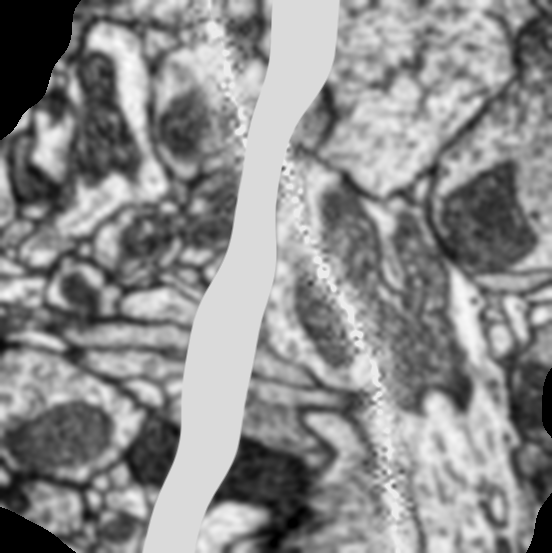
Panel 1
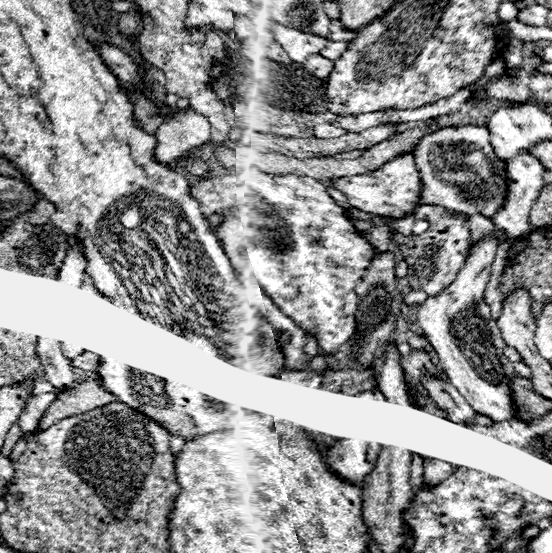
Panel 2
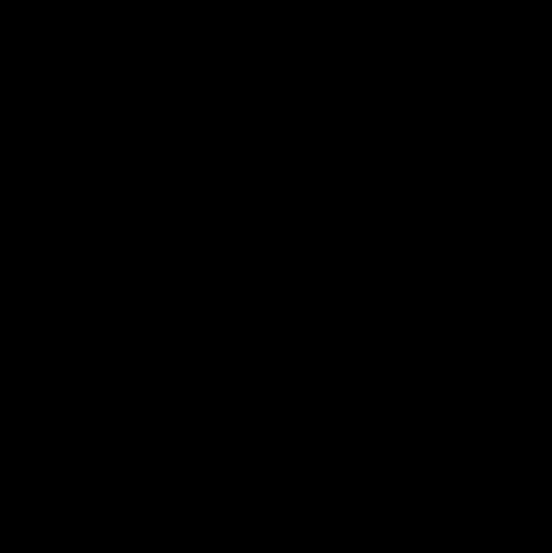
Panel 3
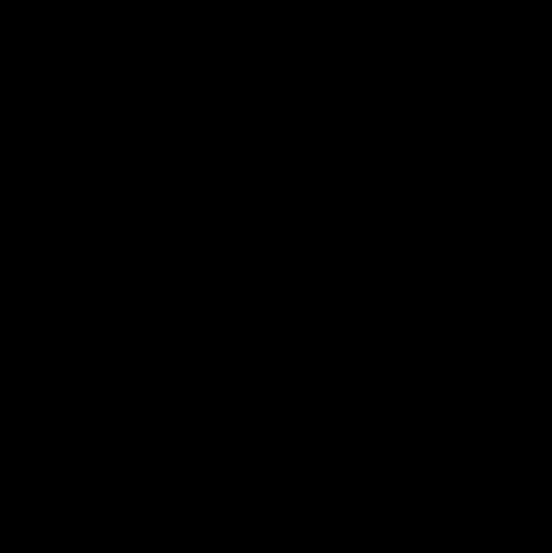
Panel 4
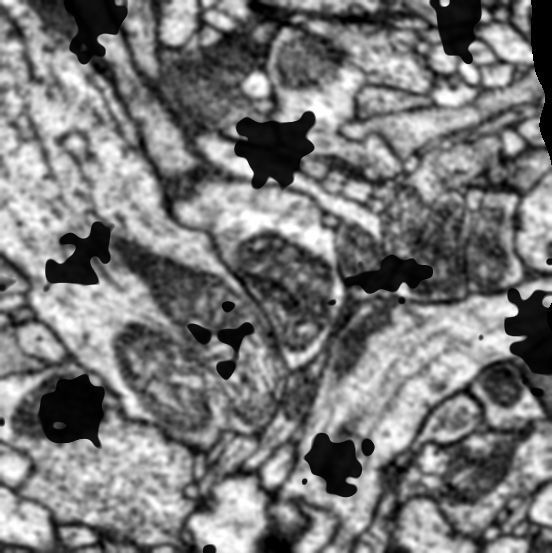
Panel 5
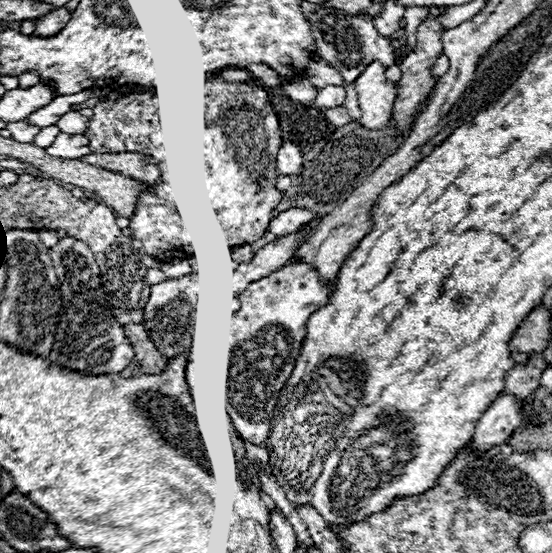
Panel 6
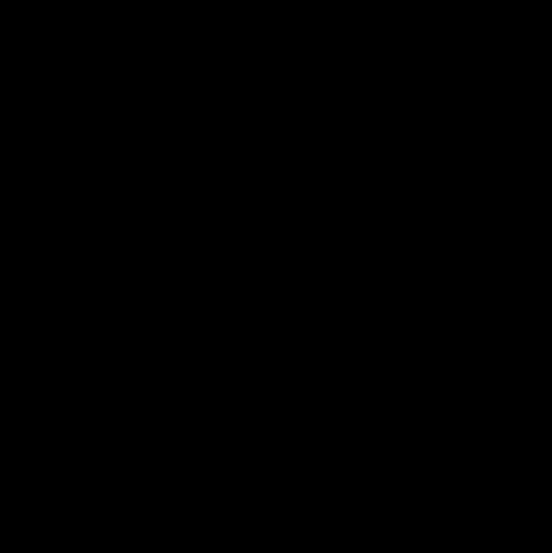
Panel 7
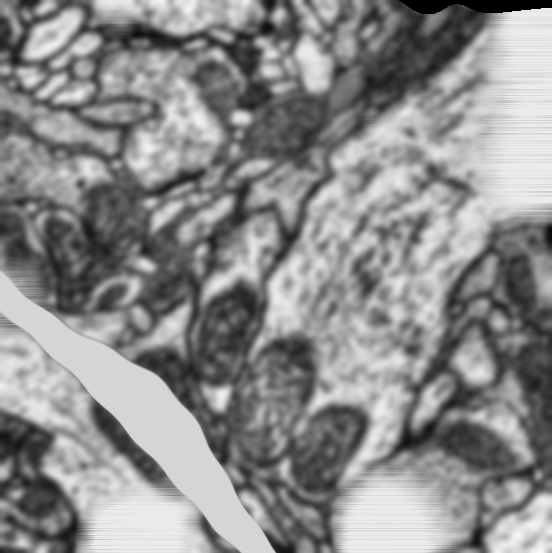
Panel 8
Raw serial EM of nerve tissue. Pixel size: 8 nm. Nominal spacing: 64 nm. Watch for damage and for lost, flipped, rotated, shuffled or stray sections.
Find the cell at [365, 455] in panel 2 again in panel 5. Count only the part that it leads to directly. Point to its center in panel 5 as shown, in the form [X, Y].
[274, 473]

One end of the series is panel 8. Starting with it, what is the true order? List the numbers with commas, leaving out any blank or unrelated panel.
8, 6, 5, 1, 2

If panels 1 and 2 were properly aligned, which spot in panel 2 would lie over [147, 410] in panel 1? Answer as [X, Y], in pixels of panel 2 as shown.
[333, 112]

